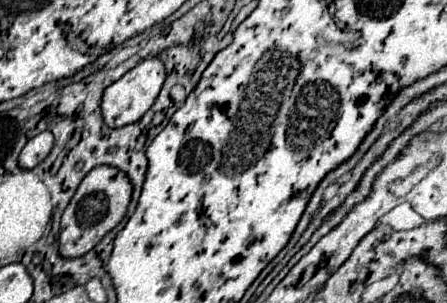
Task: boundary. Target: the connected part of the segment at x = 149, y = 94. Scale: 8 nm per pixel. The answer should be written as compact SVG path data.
M148 56L144 60L140 60L132 70L128 70L122 78L118 78L116 82L112 82L110 86L106 86L104 94L102 94L102 116L104 122L110 128L120 128L126 124L132 124L136 120L142 118L142 114L154 104L162 84L164 84L166 72L164 72L164 64L158 56Z

